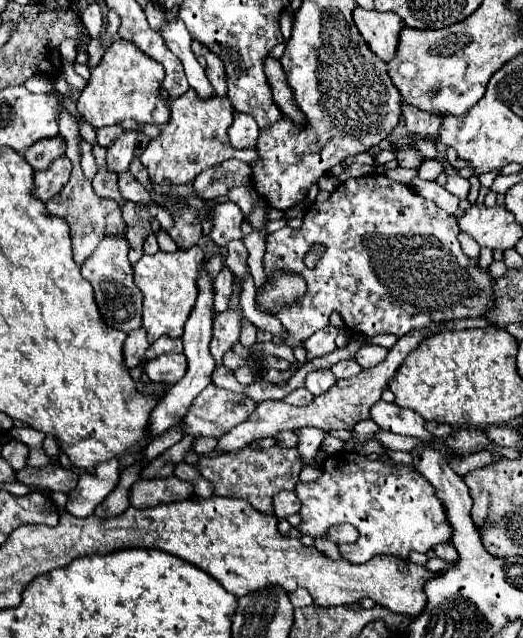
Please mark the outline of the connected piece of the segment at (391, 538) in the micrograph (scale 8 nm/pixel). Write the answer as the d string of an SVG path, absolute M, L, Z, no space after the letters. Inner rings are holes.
M339 451L323 463L323 475L313 483L299 483L295 493L301 499L301 523L297 529L303 535L321 539L329 527L351 523L359 531L355 543L339 545L341 555L351 563L367 563L377 555L409 559L411 551L427 553L437 543L451 537L451 527L435 497L431 483L415 469L405 465L385 465L369 461L357 451Z

